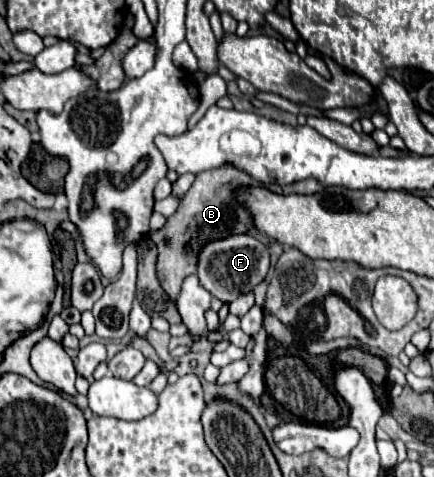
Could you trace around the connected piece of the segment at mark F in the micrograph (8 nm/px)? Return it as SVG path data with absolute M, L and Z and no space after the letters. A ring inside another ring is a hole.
M231 235L227 239L219 239L203 247L199 255L197 275L203 287L207 287L207 291L213 297L221 299L223 303L231 303L231 299L237 299L241 293L247 293L257 283L261 283L263 277L267 275L267 269L269 269L269 251L259 239L251 235Z

